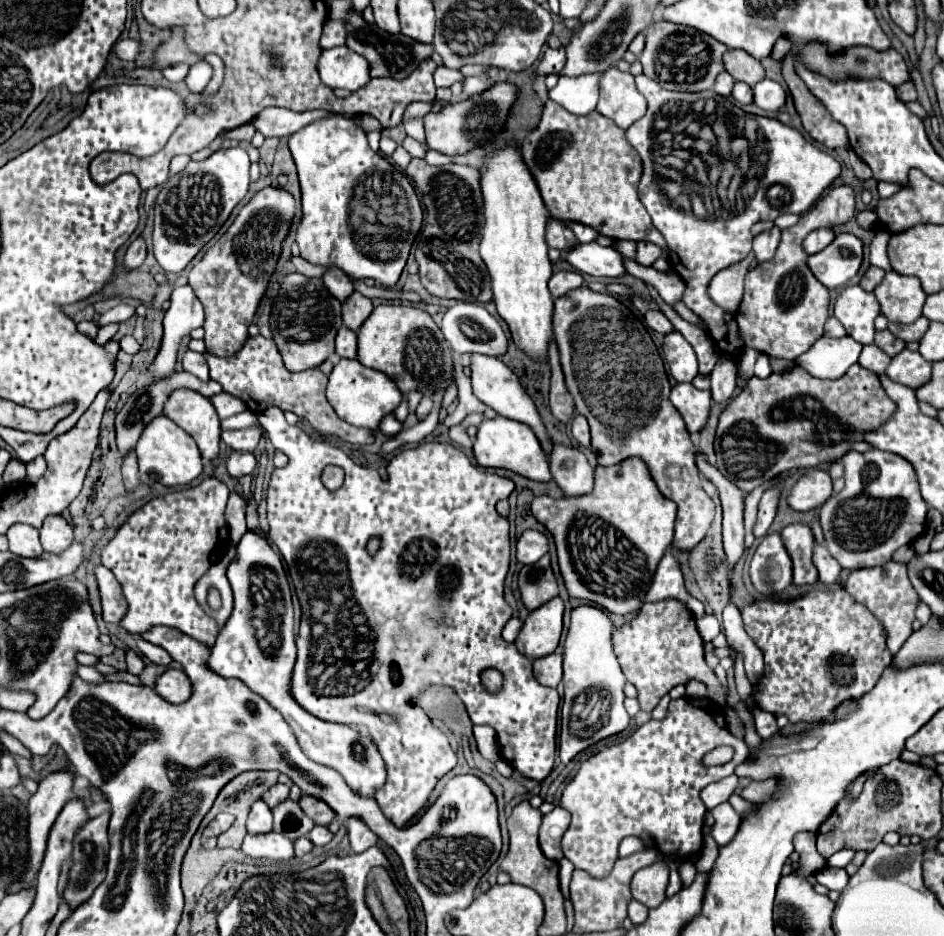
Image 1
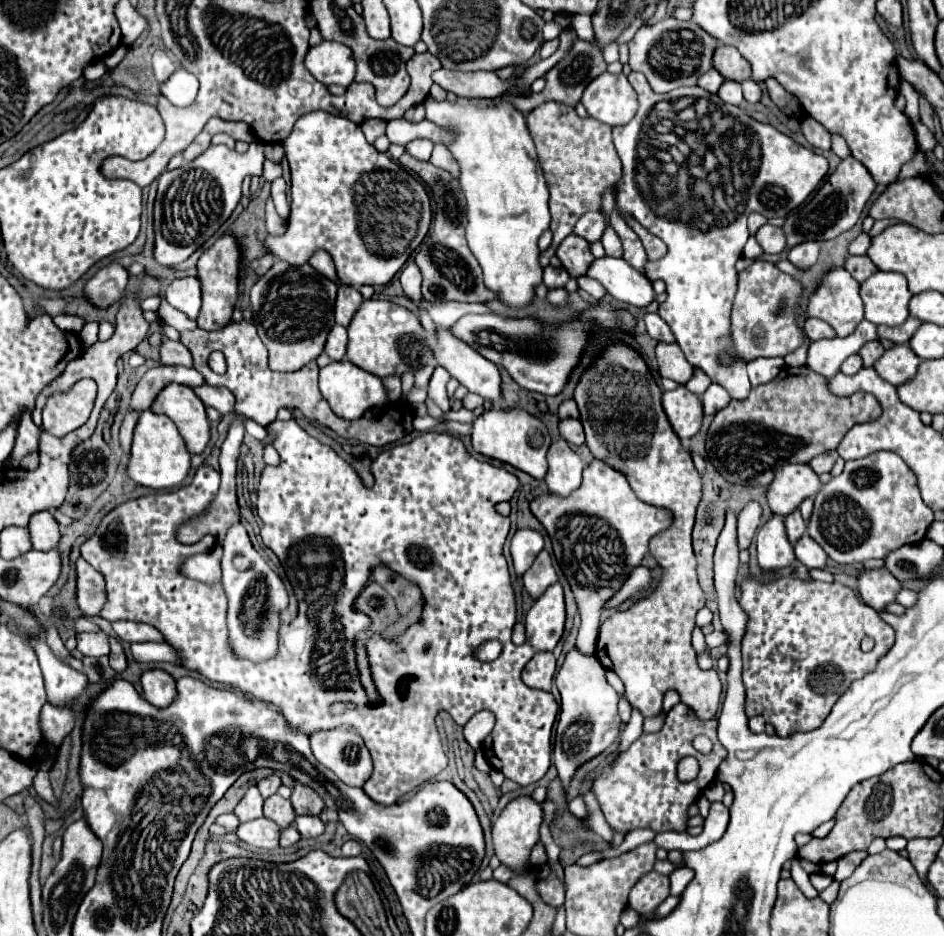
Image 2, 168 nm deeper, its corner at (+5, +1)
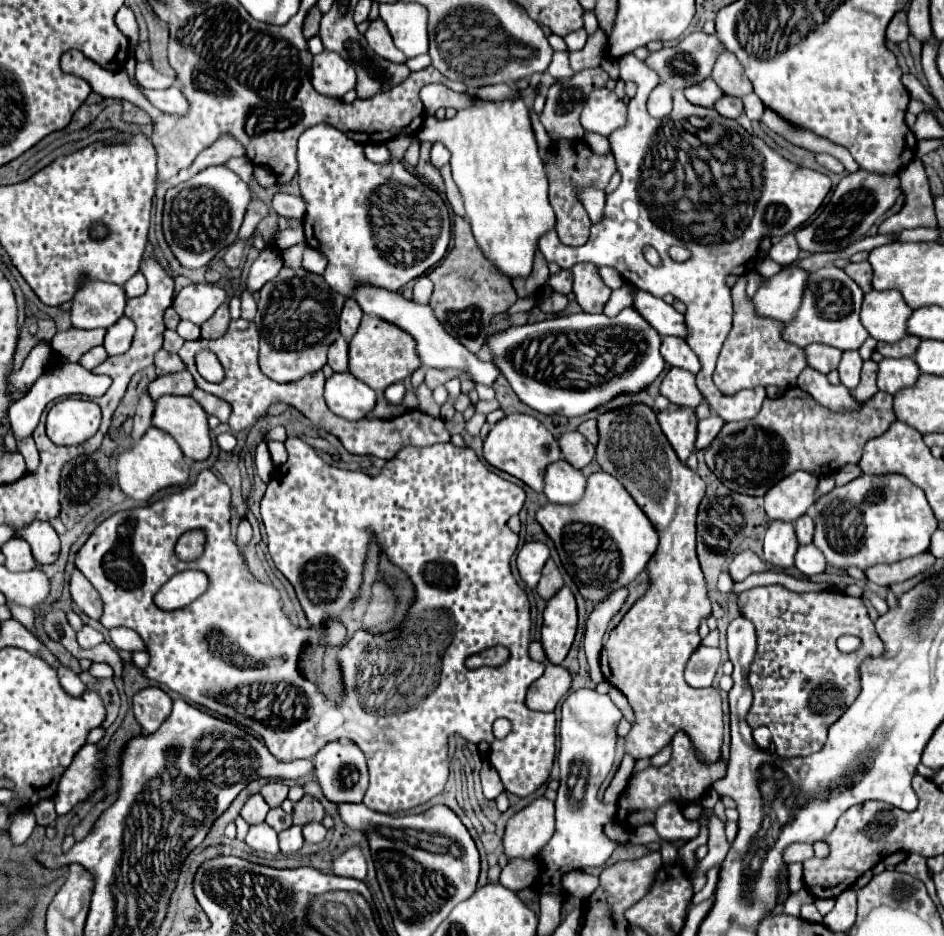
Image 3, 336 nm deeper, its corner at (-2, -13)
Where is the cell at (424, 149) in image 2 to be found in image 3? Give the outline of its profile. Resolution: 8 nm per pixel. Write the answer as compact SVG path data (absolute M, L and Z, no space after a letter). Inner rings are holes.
M434 143L434 145L432 145L432 151L430 151L430 161L432 161L434 167L440 169L442 165L446 165L446 163L450 161L448 149L446 149L442 143Z

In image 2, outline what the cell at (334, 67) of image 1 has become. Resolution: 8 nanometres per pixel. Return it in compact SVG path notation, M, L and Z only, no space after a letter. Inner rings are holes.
M321 41L305 55L305 67L323 85L349 87L355 77L355 61L351 49L337 41Z

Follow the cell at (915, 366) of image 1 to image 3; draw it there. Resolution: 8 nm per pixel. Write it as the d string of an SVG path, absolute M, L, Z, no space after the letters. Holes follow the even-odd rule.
M882 359L878 369L878 389L896 395L900 389L912 387L920 377L920 369L914 359Z

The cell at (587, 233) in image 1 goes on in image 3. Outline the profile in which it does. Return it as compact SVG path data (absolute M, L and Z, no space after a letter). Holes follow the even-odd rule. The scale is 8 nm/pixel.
M518 97L460 109L452 119L428 115L418 131L420 141L438 141L452 153L452 177L464 197L472 235L484 257L510 281L532 273L540 237L556 227L548 201L548 179L528 113L524 97Z

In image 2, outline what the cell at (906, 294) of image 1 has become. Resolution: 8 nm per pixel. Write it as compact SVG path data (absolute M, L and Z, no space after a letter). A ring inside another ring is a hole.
M877 271L873 277L861 283L859 287L865 319L873 325L901 325L909 317L909 299L907 279L901 273Z

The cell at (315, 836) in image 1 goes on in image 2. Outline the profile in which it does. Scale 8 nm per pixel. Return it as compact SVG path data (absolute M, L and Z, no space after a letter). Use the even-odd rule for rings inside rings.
M313 815L295 817L295 827L301 833L301 837L319 837L325 831L325 825L321 823L321 819Z

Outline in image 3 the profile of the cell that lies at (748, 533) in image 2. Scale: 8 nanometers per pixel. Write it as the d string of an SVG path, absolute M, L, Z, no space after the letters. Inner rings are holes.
M746 549L746 551L740 551L740 553L732 559L728 571L730 571L730 575L732 575L734 581L742 581L742 579L746 579L750 573L766 571L766 563L760 561L754 551L748 551L748 549Z

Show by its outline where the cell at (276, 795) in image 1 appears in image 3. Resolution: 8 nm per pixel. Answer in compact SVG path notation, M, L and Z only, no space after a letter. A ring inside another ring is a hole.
M276 781L276 783L268 783L262 787L260 795L264 797L264 801L270 805L270 807L280 807L282 801L288 797L288 785Z

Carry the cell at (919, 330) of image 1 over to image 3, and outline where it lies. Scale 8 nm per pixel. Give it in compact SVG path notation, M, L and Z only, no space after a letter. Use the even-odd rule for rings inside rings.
M906 335L904 339L900 339L898 343L892 343L892 345L888 345L888 343L878 343L876 349L878 349L884 357L912 357L912 355L916 353L920 341L922 341L922 339L918 339L918 337L914 337L914 335Z

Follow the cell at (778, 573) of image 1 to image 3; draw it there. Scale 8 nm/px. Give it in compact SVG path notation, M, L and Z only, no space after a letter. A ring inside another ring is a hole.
M770 521L764 537L764 561L780 569L790 569L794 567L796 549L798 541L794 535L794 525Z

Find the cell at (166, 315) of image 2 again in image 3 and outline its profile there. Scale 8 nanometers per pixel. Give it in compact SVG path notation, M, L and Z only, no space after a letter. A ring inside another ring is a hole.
M180 321L176 331L182 339L200 339L200 327L196 327L194 323L188 323L188 321Z

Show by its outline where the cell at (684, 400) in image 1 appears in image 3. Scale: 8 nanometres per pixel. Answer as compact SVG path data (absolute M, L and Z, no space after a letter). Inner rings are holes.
M670 405L668 409L658 413L658 421L664 435L672 443L678 459L684 463L694 453L694 447L696 447L698 417L694 409Z

